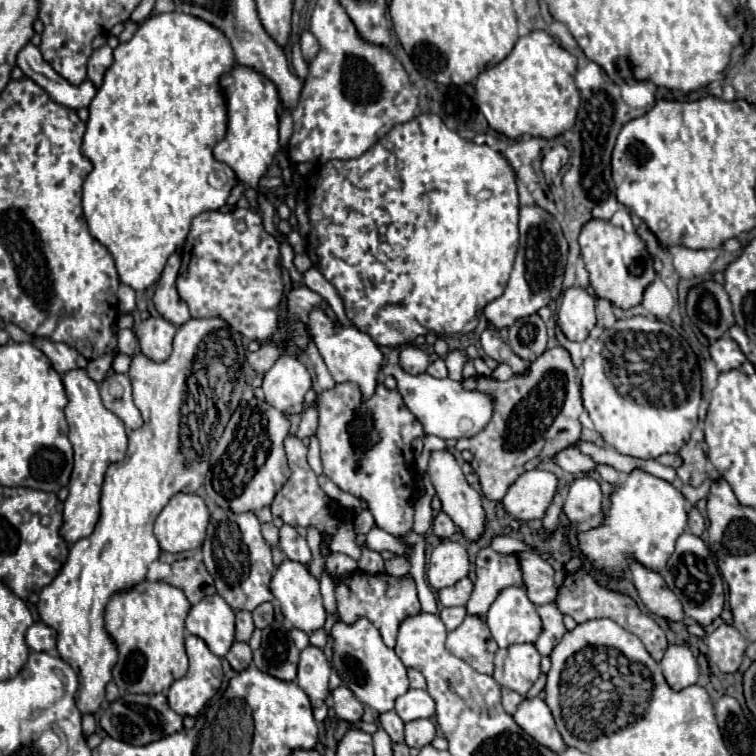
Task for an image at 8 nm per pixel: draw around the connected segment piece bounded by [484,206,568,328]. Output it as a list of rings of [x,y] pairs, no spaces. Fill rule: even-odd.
[[[538,206],[520,208],[520,246],[514,260],[514,268],[504,294],[484,306],[484,316],[494,328],[512,326],[518,318],[536,314],[542,306],[548,306],[560,294],[562,274],[568,258],[568,242],[554,216]]]

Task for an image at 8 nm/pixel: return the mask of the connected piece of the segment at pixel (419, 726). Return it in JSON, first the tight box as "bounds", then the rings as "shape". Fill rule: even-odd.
{"bounds":[404,720,436,748],"shape":[[[412,720],[406,722],[404,728],[404,742],[410,748],[422,748],[426,744],[430,744],[436,736],[436,726],[432,724],[432,720]]]}

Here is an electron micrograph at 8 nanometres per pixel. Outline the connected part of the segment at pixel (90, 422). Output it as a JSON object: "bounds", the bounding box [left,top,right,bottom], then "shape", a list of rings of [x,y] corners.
{"bounds":[60,370,126,544],"shape":[[[74,370],[64,374],[62,378],[66,394],[68,394],[68,406],[66,406],[66,420],[70,426],[70,442],[74,448],[74,470],[68,484],[68,498],[64,502],[64,518],[60,526],[60,536],[66,540],[66,544],[74,544],[80,538],[86,538],[92,534],[98,514],[100,514],[100,490],[104,482],[104,472],[110,464],[120,462],[126,456],[126,428],[122,420],[104,408],[98,384],[90,380],[86,370]]]}

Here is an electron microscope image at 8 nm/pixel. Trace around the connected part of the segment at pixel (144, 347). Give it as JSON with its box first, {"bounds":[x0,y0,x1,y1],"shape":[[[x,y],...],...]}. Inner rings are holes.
{"bounds":[134,316,176,362],"shape":[[[152,316],[148,320],[142,320],[134,332],[140,342],[140,350],[144,356],[148,356],[154,362],[164,362],[172,352],[172,340],[176,334],[176,326],[164,320],[162,316]]]}

